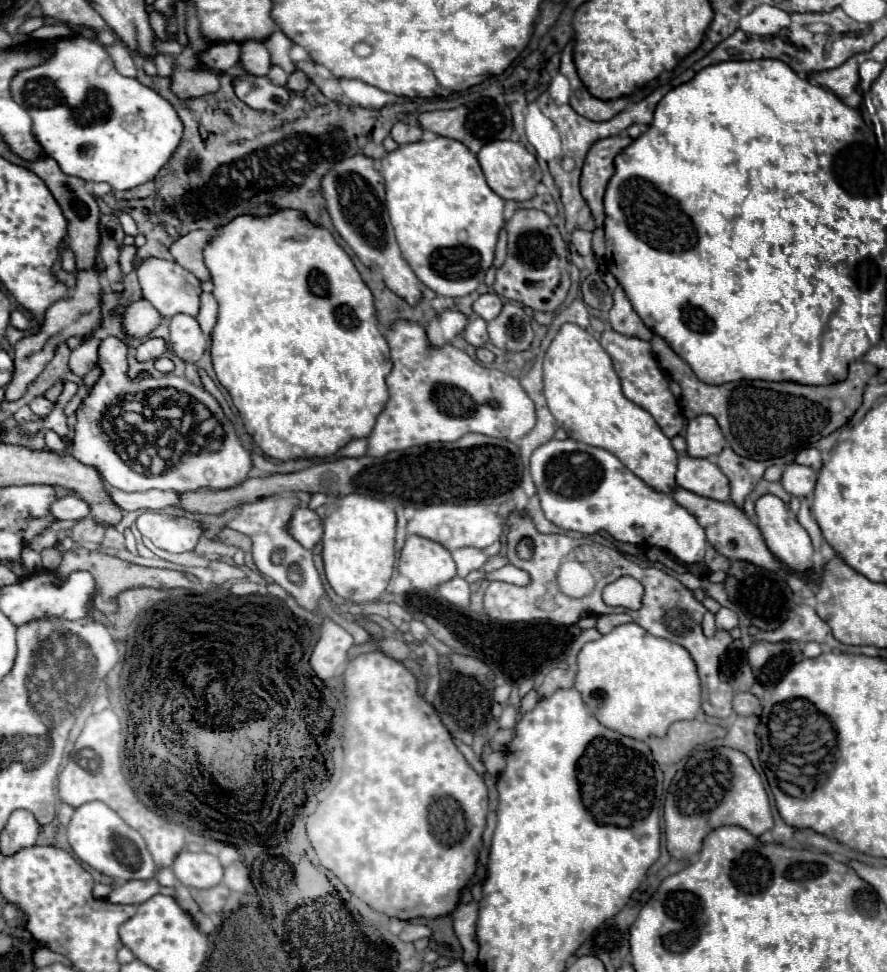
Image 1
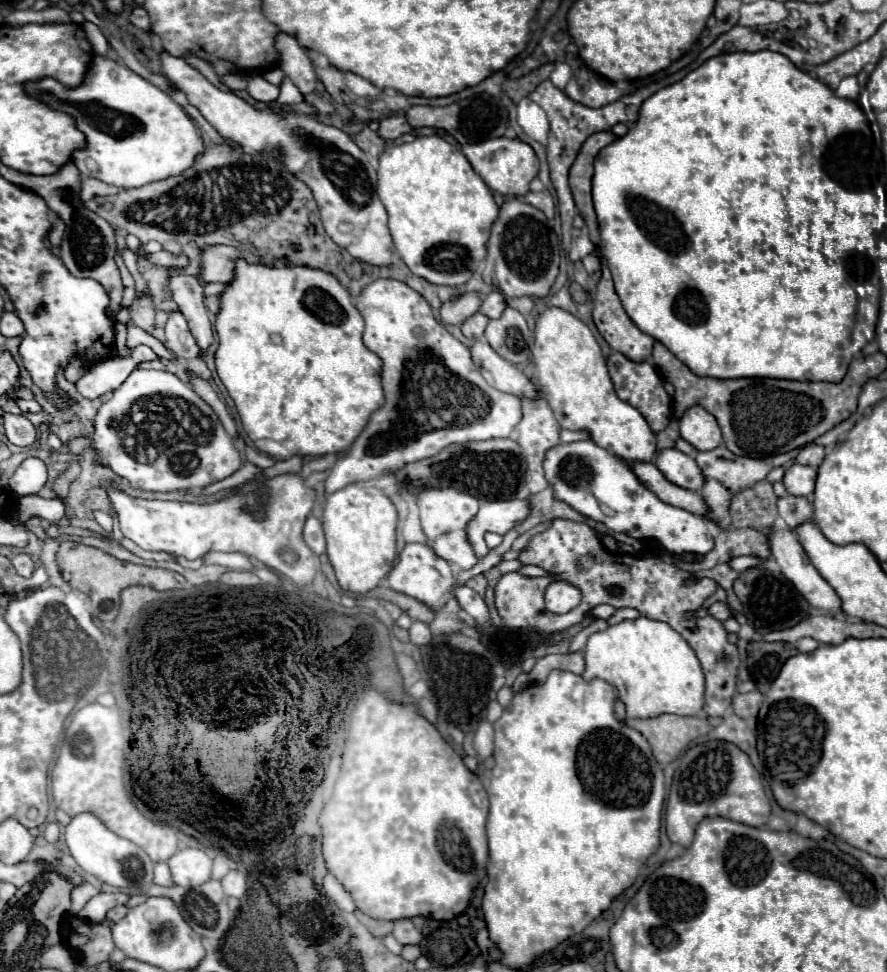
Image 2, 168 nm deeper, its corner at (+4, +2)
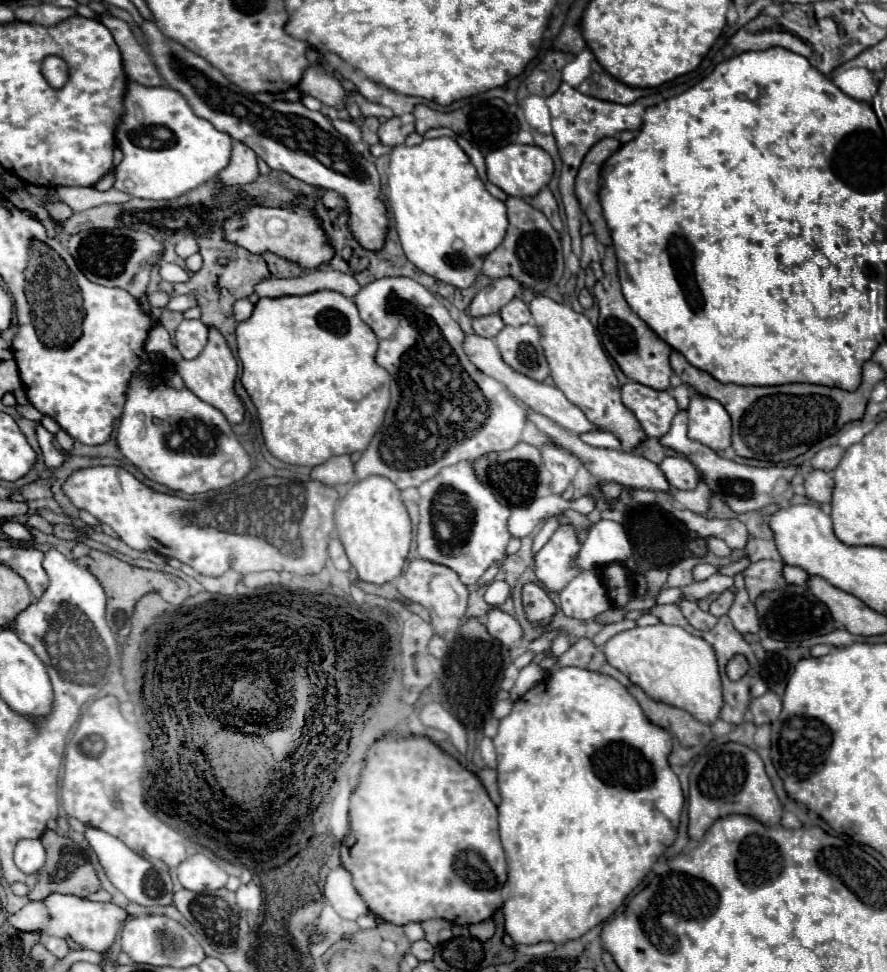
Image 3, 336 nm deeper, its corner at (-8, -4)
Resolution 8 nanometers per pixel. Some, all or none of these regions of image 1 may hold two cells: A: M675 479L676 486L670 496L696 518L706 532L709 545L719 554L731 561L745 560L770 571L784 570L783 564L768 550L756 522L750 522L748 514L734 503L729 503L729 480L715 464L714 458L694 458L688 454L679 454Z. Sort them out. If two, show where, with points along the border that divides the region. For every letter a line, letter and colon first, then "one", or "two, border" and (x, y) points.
A: two, border (676, 485), (699, 495), (728, 502)

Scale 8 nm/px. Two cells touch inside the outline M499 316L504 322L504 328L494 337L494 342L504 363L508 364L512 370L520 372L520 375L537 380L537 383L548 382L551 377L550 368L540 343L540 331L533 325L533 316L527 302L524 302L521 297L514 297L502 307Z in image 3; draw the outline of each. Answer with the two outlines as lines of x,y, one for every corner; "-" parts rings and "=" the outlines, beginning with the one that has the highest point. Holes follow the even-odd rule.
514,297
499,312
504,325
518,327
523,324
533,323
533,316
530,312
529,305
521,297
=
533,323
518,327
504,325
494,342
504,363
537,383
550,380
550,368
540,343
540,331

